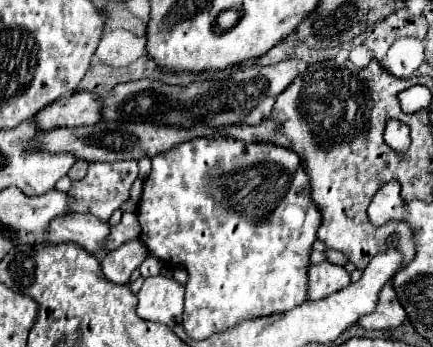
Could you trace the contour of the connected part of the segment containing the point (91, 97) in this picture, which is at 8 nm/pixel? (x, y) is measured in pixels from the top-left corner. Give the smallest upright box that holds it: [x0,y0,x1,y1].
[34,93,100,129]

